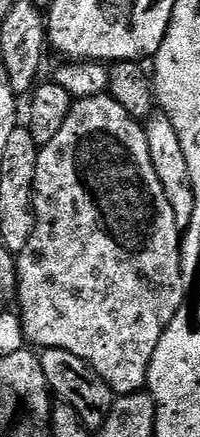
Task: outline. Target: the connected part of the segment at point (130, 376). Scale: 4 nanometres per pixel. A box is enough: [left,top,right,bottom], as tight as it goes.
[16,95,180,395]

